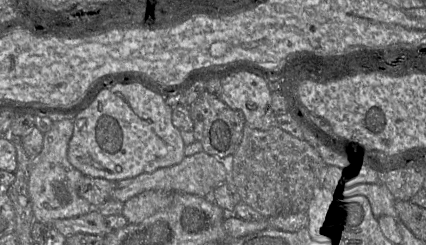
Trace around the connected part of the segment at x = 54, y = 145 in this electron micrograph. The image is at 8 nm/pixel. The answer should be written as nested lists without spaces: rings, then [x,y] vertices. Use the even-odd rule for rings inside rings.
[[[74,119],[53,122],[52,128],[43,137],[41,152],[29,162],[28,194],[32,205],[34,221],[51,224],[56,219],[68,219],[88,214],[92,205],[78,194],[79,182],[84,176],[68,160],[68,147],[74,130]]]

